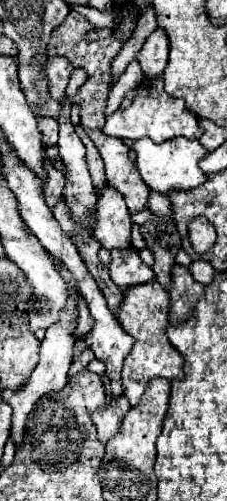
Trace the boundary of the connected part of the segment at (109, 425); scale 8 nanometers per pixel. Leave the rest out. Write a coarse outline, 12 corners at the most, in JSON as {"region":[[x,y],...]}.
{"region":[[123,396],[93,414],[97,440],[107,444],[131,410]]}

